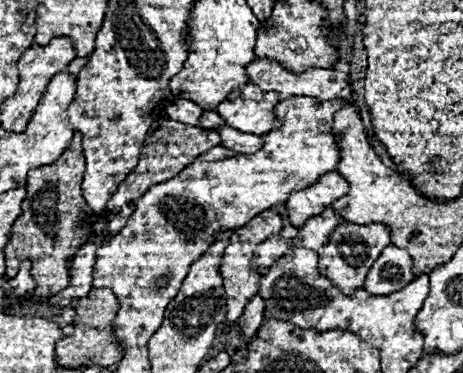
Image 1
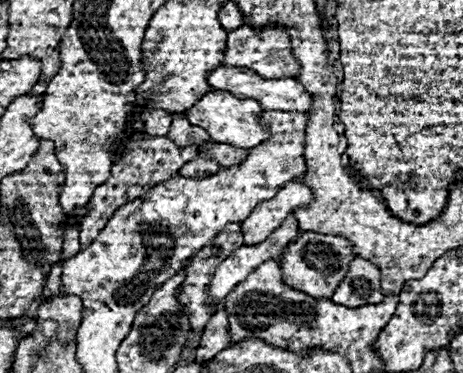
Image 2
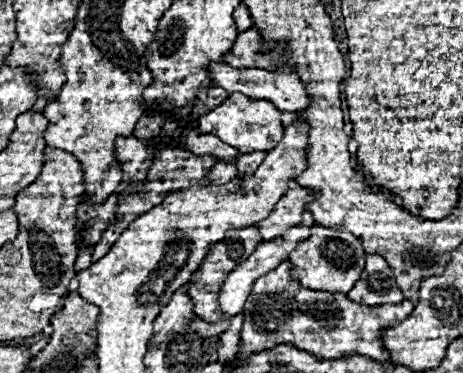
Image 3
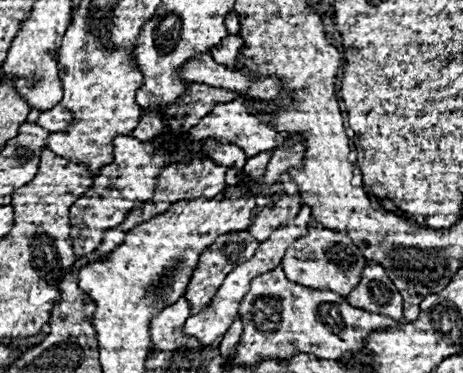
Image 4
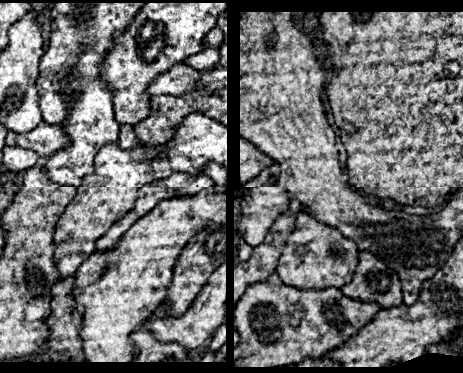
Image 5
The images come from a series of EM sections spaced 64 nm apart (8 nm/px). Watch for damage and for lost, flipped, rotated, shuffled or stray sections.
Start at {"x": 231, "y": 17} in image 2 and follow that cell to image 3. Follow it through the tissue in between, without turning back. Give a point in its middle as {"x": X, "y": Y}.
{"x": 242, "y": 17}

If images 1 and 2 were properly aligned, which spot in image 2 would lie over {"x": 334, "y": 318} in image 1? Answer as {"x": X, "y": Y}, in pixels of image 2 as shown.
{"x": 306, "y": 331}

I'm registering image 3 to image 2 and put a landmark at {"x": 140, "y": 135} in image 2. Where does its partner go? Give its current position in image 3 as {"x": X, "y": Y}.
{"x": 153, "y": 142}

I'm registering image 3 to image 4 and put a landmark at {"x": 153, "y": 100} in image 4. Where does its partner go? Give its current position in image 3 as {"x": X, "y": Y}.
{"x": 155, "y": 98}

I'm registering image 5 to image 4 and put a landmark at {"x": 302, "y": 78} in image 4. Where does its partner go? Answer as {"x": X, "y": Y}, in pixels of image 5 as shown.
{"x": 295, "y": 94}

